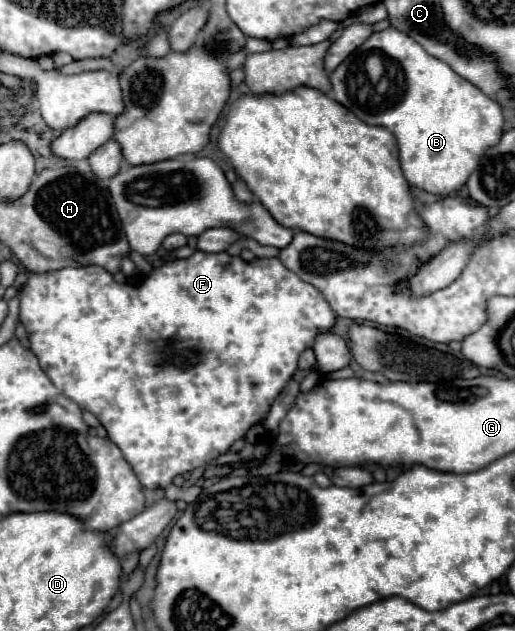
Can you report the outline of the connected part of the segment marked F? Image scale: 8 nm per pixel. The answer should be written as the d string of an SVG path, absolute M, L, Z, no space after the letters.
M197 250L185 260L175 260L155 268L151 276L139 284L119 284L101 266L67 266L47 274L31 274L21 290L21 324L27 330L31 352L37 356L41 368L67 398L99 418L99 422L107 428L109 438L121 448L125 460L131 464L145 488L165 488L177 474L191 472L197 466L215 460L217 456L225 454L233 442L243 438L253 424L261 422L267 416L271 402L295 374L299 354L313 346L313 340L319 332L331 330L335 318L335 312L327 306L319 290L303 282L297 274L291 274L291 270L287 270L279 258L255 258L245 262L239 256L229 256L227 252L207 254Z

